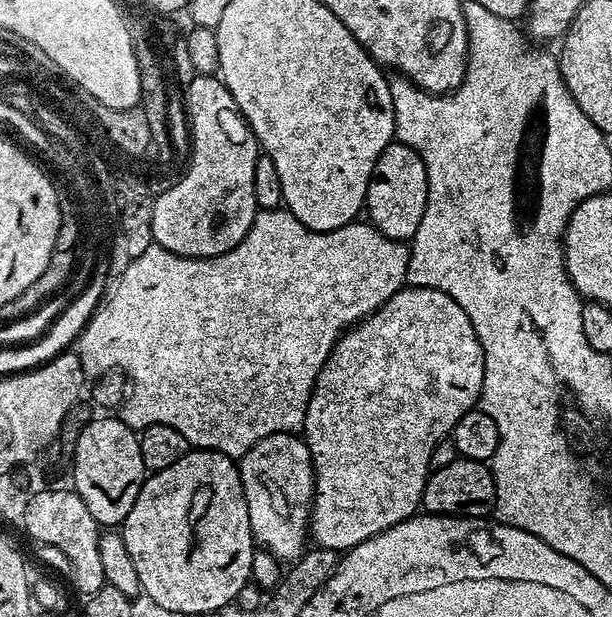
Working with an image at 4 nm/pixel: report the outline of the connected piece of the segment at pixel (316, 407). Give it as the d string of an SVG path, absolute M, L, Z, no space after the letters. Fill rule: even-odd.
M405 287L402 298L388 300L379 310L373 312L366 320L353 324L344 335L336 341L332 353L326 358L322 370L316 379L314 390L310 394L310 402L306 406L306 418L302 429L304 445L312 455L312 465L316 475L316 493L312 499L312 519L310 536L321 548L329 548L341 554L349 548L366 542L366 538L374 538L382 530L392 528L398 522L409 520L417 515L421 507L420 499L424 493L424 484L428 480L434 446L451 433L453 426L470 409L477 407L484 377L484 355L478 342L478 334L474 334L474 326L470 326L470 318L466 318L466 310L454 302L444 292L436 288Z

